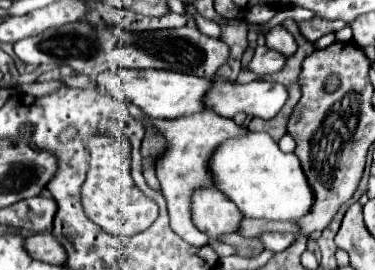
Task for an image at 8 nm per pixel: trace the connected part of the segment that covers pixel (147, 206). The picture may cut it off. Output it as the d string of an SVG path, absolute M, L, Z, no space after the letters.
M118 134L118 136L86 136L84 146L90 150L90 169L86 180L82 185L82 205L90 220L94 220L100 228L104 228L110 234L116 236L130 236L146 230L158 216L158 204L148 198L132 180L130 176L130 142Z

